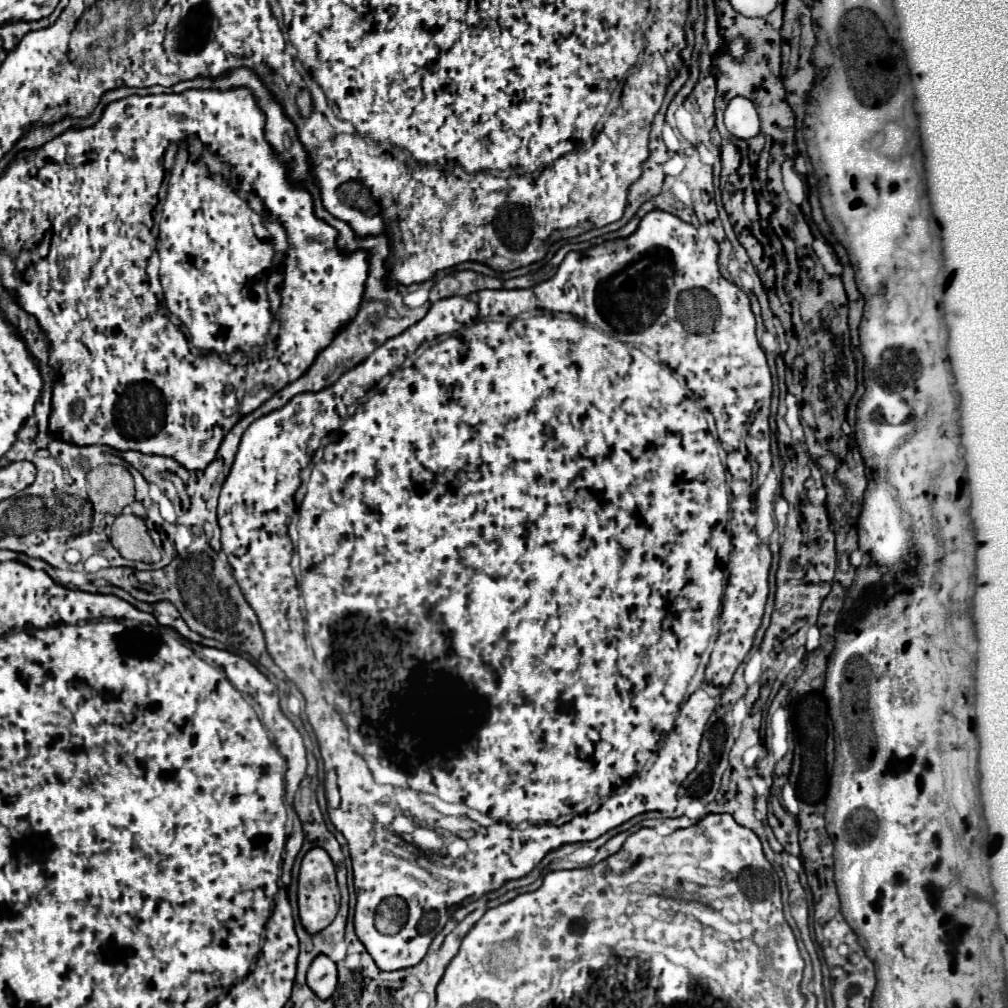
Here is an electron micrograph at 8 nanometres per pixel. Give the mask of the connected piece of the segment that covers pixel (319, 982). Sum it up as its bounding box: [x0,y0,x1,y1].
[306,955,338,999]

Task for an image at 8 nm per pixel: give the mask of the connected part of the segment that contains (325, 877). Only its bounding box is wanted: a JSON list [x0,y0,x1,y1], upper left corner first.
[298,847,340,933]

